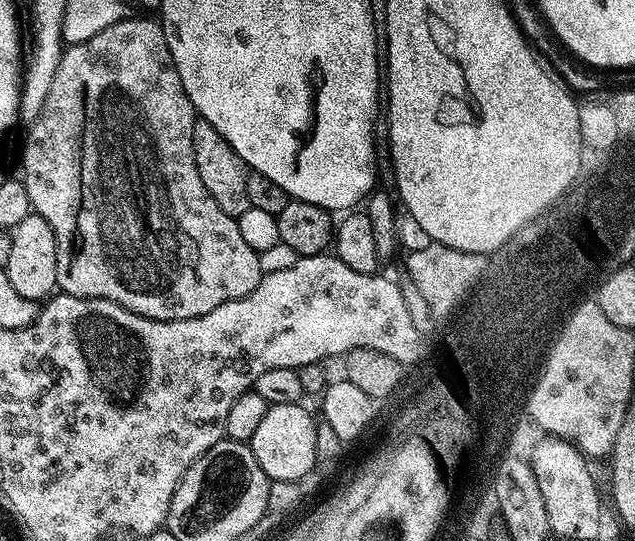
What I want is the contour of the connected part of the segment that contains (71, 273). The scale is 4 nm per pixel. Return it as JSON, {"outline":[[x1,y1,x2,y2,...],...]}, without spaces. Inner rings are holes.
{"outline":[[130,16,119,24,111,24,111,28,103,28,99,36,91,36,91,40,83,40,83,44,64,47,51,92,47,92,41,114,28,129,29,136,21,150,21,170,25,173,23,181,32,213,45,218,55,236,58,252,56,289,60,293,80,298,106,298,131,312,142,314,144,318,170,322,203,316,211,312,211,308,219,308,219,304,247,297,260,284,263,275,259,268,259,254,243,241,237,220,211,200,211,192,207,192,203,176,199,176,193,151,193,133,198,120,198,112,183,88,183,80,179,80,160,21]]}

